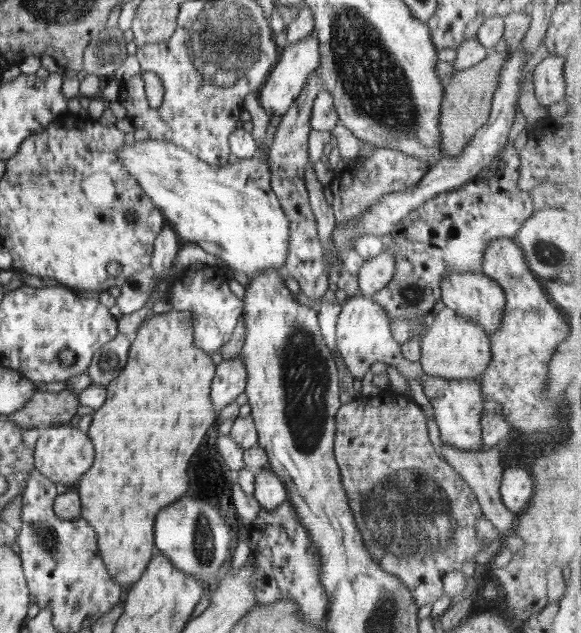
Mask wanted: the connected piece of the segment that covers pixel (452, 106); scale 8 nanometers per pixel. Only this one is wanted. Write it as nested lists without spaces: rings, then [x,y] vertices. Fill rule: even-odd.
[[[490,50],[479,64],[455,72],[451,76],[450,83],[444,89],[444,97],[440,104],[439,123],[440,128],[440,152],[442,158],[458,156],[470,142],[470,138],[478,128],[488,122],[492,99],[500,81],[500,71],[507,61],[507,57],[500,56],[495,50]]]

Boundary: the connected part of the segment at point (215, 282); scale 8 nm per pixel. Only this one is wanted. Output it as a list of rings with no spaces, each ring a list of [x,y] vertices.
[[[214,265],[186,272],[175,280],[168,297],[174,310],[191,312],[194,344],[209,355],[218,352],[232,338],[244,308],[244,301],[230,290],[225,269]]]

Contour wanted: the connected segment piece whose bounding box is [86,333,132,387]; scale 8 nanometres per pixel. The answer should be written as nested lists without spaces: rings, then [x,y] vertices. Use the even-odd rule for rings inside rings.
[[[118,333],[94,353],[86,370],[93,384],[107,387],[110,381],[118,376],[126,364],[131,341],[132,336]]]

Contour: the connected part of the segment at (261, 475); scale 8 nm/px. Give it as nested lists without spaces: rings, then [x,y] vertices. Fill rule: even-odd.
[[[259,469],[255,472],[254,496],[262,509],[274,510],[287,500],[287,488],[271,469]]]

